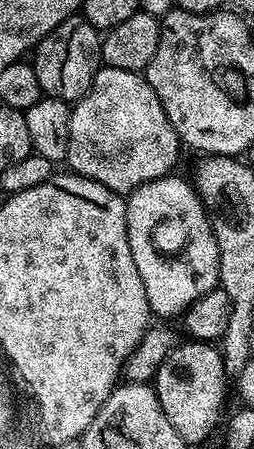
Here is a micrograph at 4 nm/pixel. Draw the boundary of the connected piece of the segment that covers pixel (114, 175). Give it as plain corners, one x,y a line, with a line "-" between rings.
105,65
95,75
89,90
69,110
68,168
80,177
103,183
103,187
116,193
129,195
141,185
170,176
176,170
173,168
176,167
181,152
181,140
167,119
167,111
163,111
163,103
159,103
159,95
155,95
151,83
147,83
141,73
119,71

